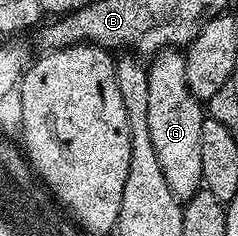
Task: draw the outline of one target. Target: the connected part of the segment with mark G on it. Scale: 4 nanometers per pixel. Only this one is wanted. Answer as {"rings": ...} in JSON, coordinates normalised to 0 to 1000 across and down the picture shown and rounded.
{"rings":[[[681,208],[647,229],[618,275],[626,314],[626,589],[643,589],[643,640],[660,640],[660,691],[676,691],[676,742],[710,775],[710,809],[756,860],[777,860],[836,814],[845,742],[845,521],[861,462],[794,386],[777,335],[777,237],[752,208]]]}

